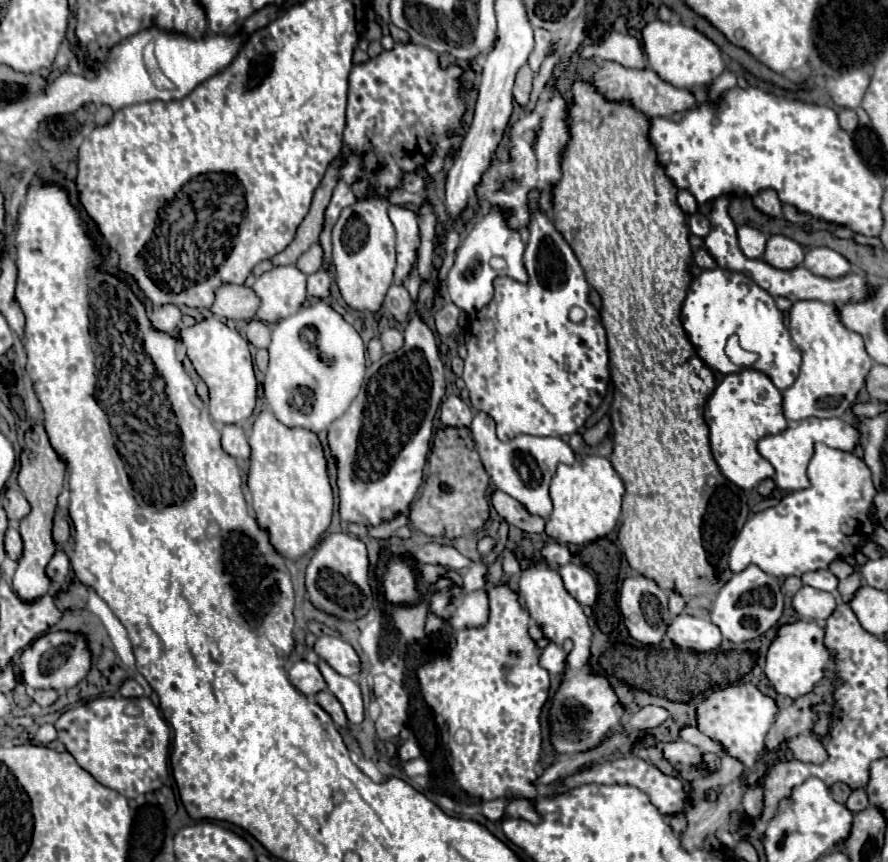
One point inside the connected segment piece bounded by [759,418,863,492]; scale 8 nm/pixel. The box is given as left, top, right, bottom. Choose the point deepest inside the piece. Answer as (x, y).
(789, 452)

